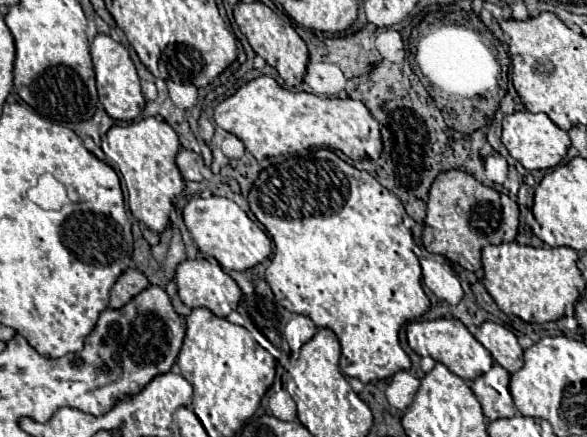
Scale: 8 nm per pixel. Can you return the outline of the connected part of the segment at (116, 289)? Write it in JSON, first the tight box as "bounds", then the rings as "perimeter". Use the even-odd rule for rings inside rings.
{"bounds":[108,268,148,310],"perimeter":[[[128,268],[126,272],[122,272],[122,276],[116,280],[116,284],[110,290],[110,304],[108,308],[118,310],[122,306],[126,306],[136,294],[140,294],[144,288],[148,286],[148,280],[142,272]]]}

